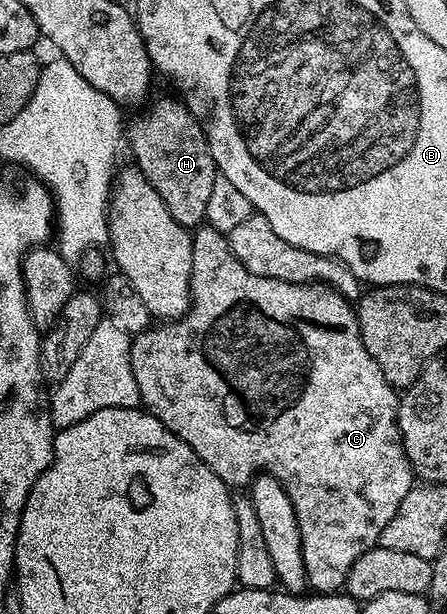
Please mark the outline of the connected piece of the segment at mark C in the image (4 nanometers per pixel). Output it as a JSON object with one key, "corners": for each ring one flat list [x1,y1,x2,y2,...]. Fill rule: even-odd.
{"corners":[[202,224,192,231,193,259,191,260,191,284,189,285,189,311,182,318,165,320,153,324,150,330,142,334,133,334,129,344,131,356,131,372,135,376,135,384,139,384,141,406,163,423,171,433,179,436,192,450,223,480,230,488,248,487,259,472,275,476,279,484,291,496,291,504,295,504,295,516,299,520,299,536,303,544,303,564,307,568,308,589,318,594,331,594,340,591,347,580,347,572,351,572,351,564,363,556,381,540,383,528,391,524,391,516,399,512,399,504,403,504,403,496,413,489,415,475,413,465,401,443,401,433,397,427,398,391,379,372,379,364,363,348,363,340,357,323,357,312,354,303,345,298,326,282,288,282,287,280,271,280,267,276,255,276,255,272,247,272,243,264,231,252,229,239,220,234,216,228]]}

